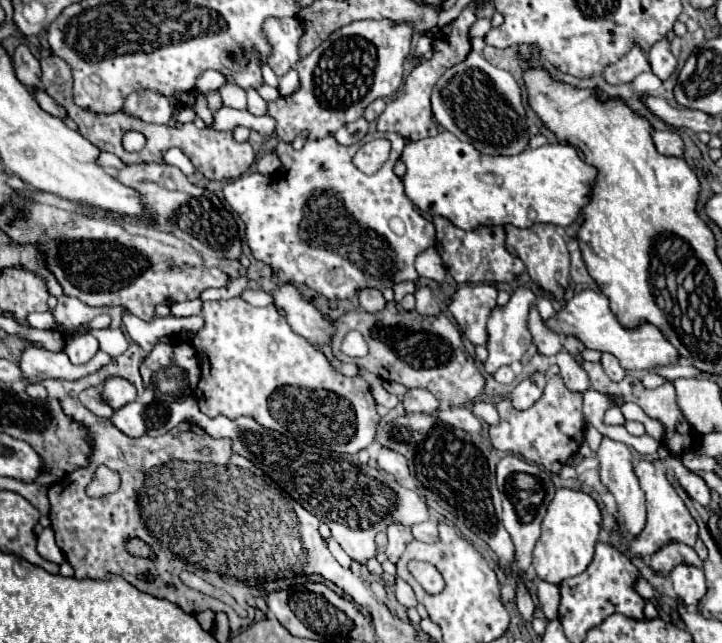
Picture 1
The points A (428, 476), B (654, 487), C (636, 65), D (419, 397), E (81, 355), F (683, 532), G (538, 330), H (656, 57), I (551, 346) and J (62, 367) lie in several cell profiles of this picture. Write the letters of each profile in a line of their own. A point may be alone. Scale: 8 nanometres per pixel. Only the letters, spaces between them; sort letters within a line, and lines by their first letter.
A
B F
C
D
E
G I
H
J

